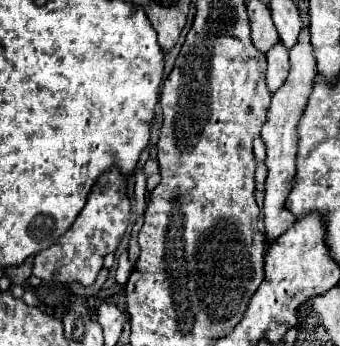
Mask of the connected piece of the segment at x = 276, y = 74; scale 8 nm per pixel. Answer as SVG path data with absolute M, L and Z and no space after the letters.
M281 41L267 51L267 65L269 65L267 67L267 85L269 85L269 91L279 89L281 81L285 81L287 71L289 71L287 49L285 49L285 45Z

